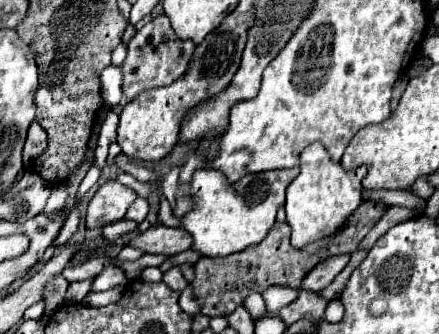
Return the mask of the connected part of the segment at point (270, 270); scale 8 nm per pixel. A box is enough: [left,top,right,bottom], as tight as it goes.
[194,202,390,316]

